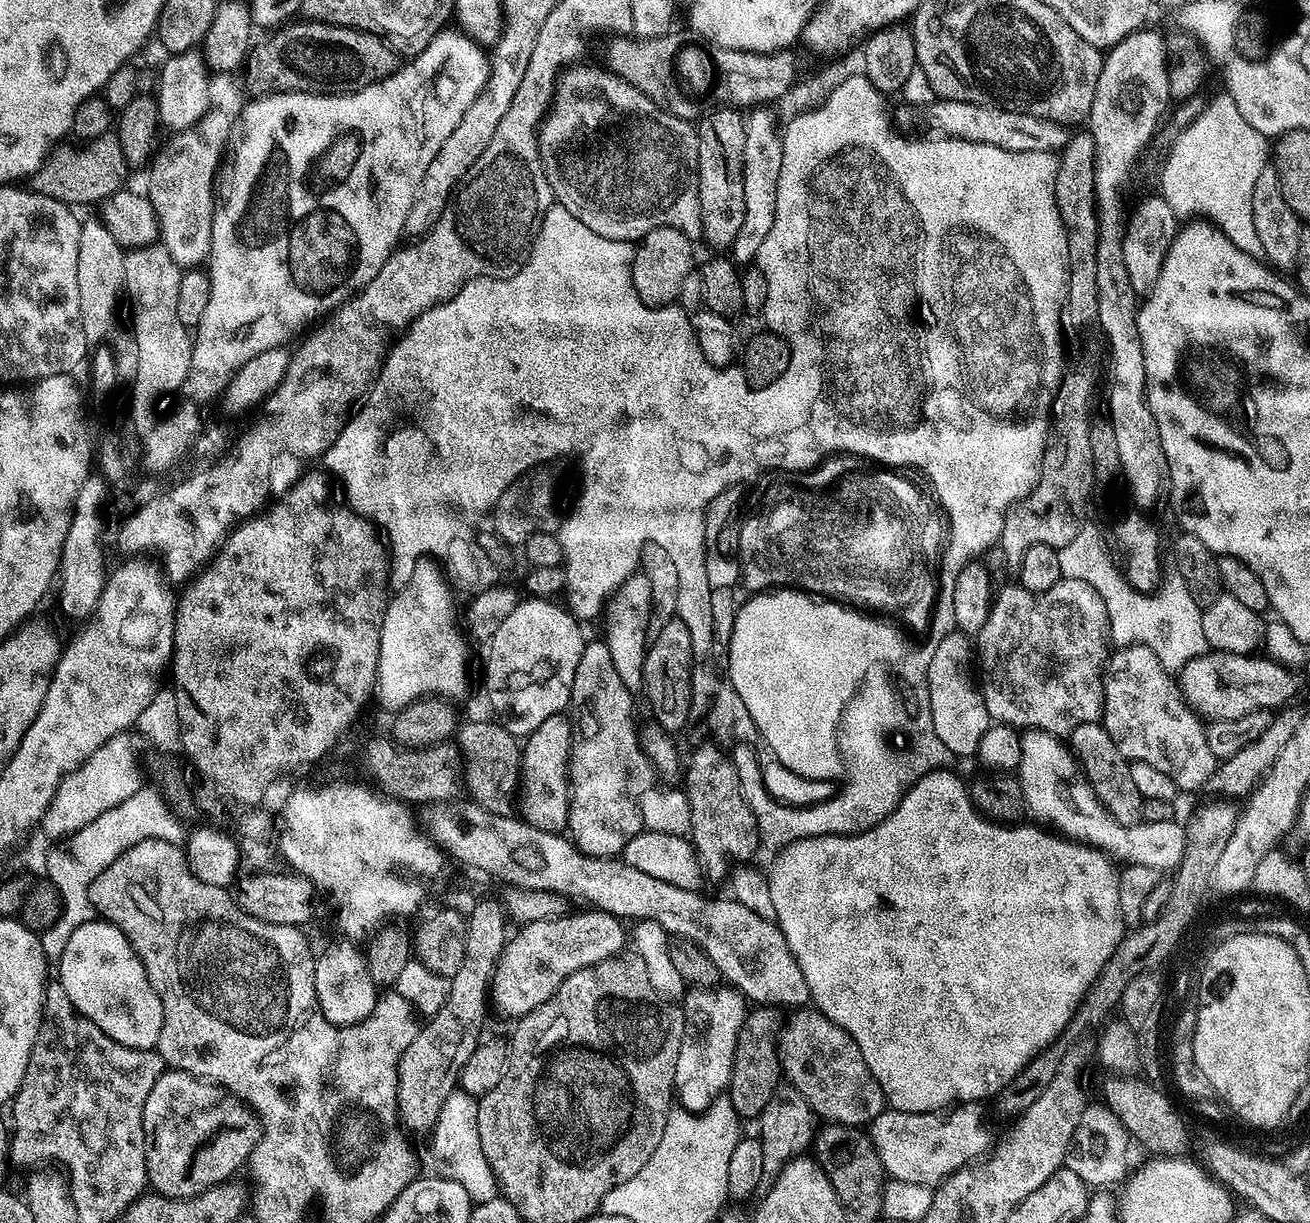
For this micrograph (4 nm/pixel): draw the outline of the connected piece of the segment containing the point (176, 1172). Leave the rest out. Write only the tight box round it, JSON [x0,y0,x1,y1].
[144,1070,261,1200]

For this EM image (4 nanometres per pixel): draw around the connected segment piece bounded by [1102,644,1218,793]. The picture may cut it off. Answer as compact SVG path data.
M1135 644L1109 655L1104 665L1102 723L1129 762L1146 762L1162 770L1181 793L1203 789L1216 772L1218 761L1206 746L1201 717L1184 703L1177 681L1146 646Z

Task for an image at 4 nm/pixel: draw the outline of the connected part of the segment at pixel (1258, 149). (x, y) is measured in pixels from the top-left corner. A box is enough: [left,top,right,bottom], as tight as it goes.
[1159,94,1269,258]

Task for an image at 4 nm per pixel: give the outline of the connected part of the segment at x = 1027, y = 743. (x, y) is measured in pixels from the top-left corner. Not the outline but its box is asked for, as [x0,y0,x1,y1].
[1018,731,1184,870]

